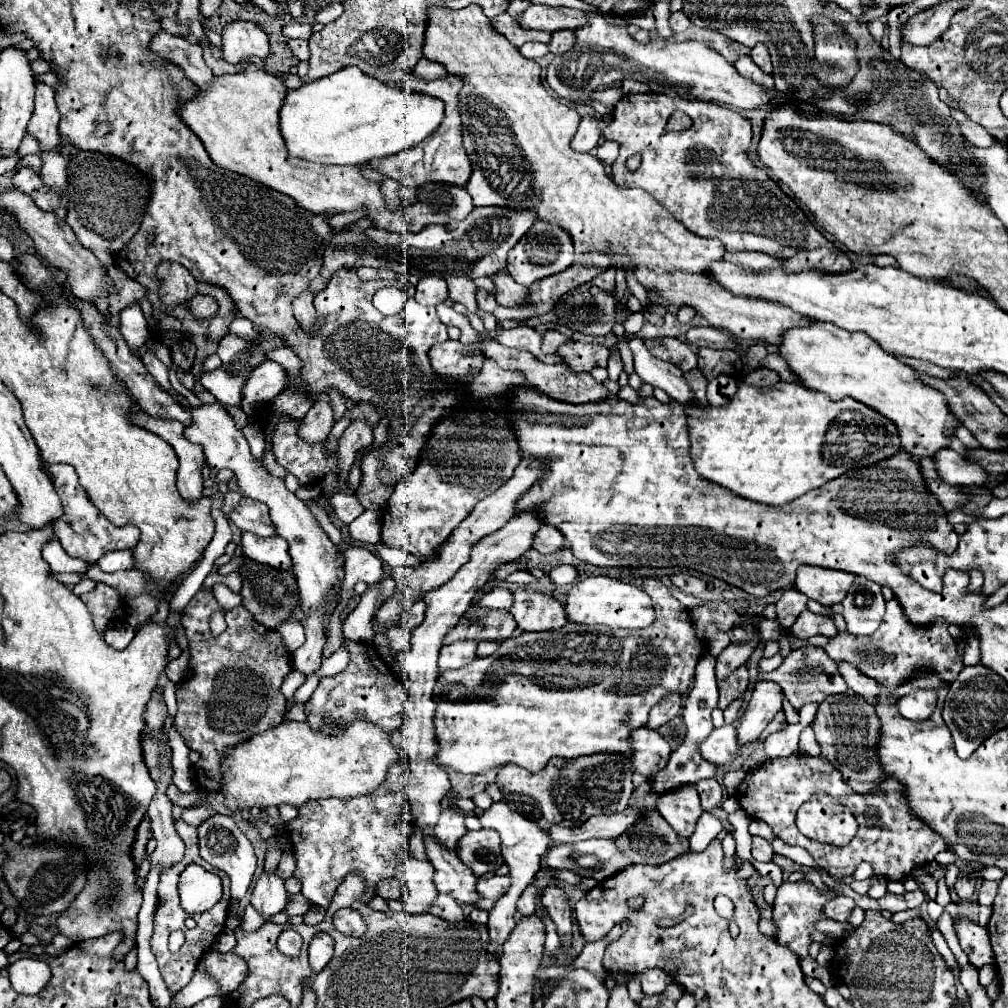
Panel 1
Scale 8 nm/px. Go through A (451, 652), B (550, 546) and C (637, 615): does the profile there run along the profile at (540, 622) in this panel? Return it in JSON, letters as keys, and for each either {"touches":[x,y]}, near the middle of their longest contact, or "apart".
{"A":"apart","B":"apart","C":{"touches":[563,610]}}

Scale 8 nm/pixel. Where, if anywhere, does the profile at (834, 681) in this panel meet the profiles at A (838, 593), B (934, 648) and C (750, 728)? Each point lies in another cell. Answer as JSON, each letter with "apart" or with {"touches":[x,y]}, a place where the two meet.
{"A":"apart","B":{"touches":[829,657]},"C":{"touches":[775,682]}}

